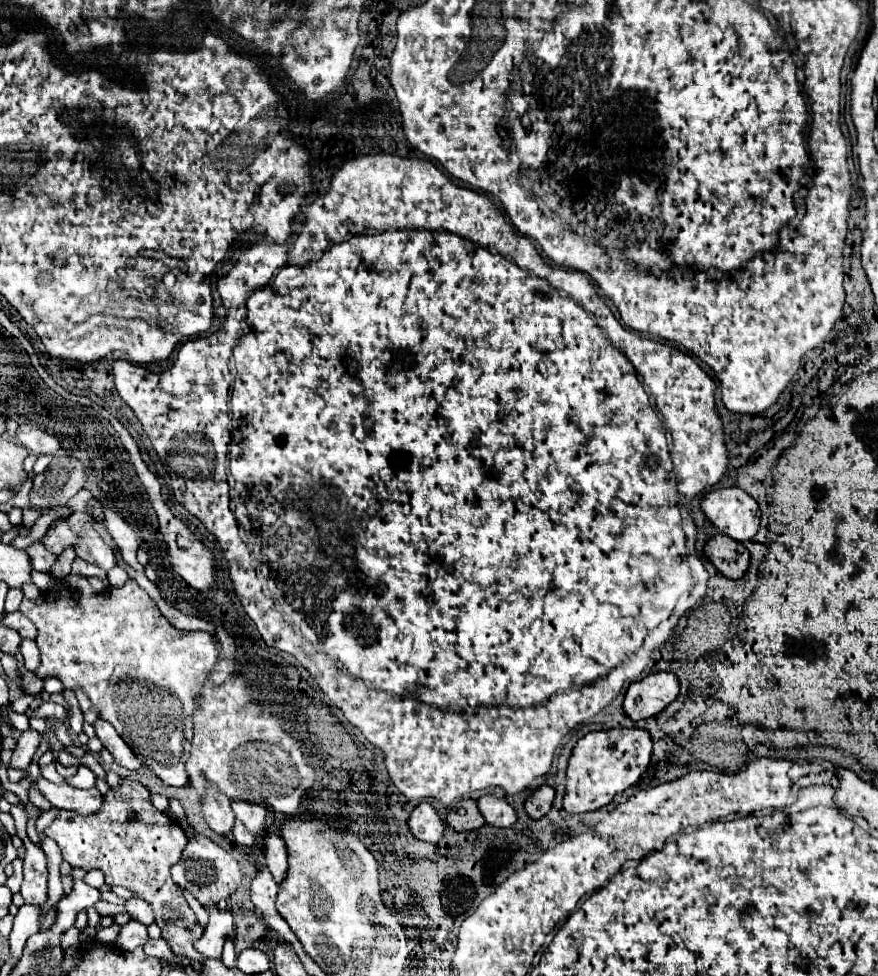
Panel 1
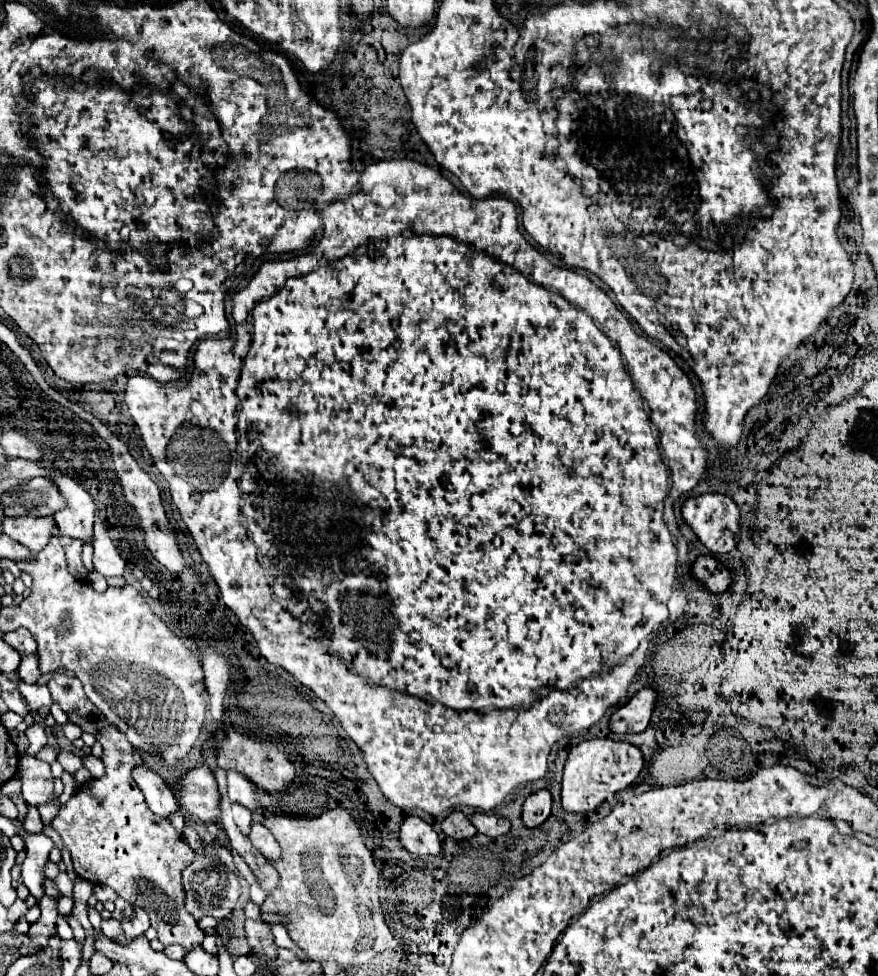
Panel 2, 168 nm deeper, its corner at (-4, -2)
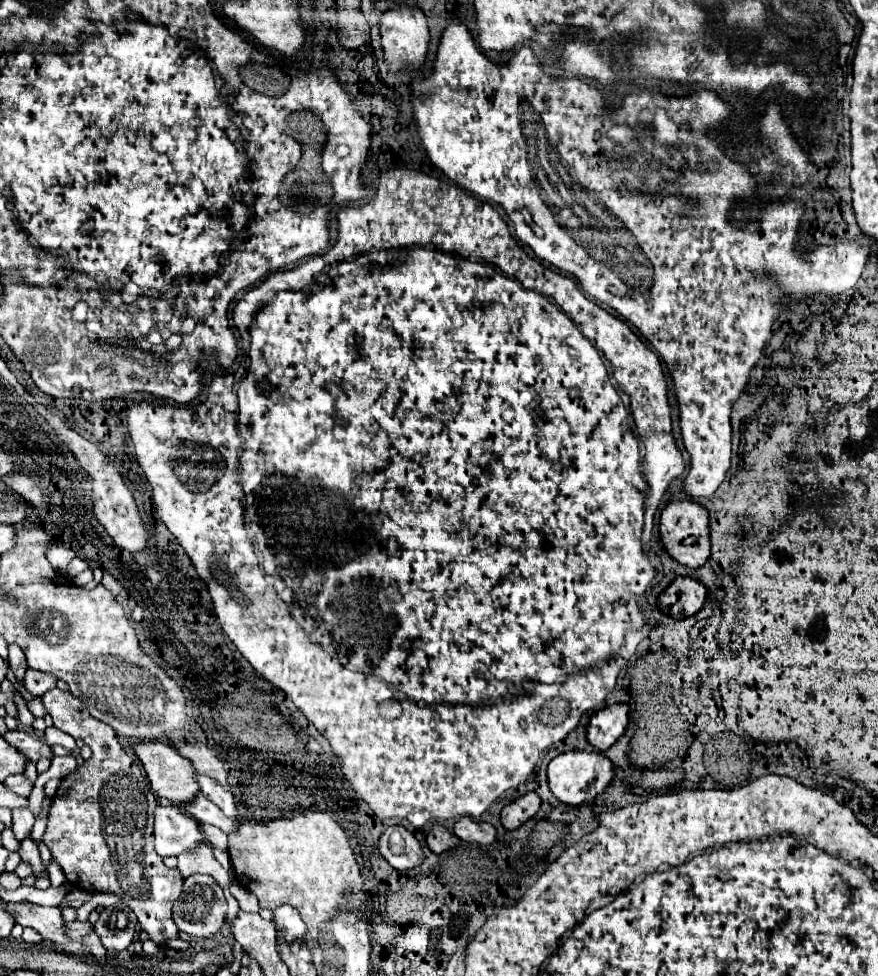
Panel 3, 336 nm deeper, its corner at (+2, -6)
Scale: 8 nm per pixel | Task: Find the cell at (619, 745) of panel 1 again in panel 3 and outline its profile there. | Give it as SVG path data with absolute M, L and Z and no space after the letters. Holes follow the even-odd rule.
M568 751L554 757L548 765L548 785L550 791L566 805L580 805L584 801L592 801L598 793L602 793L614 777L614 765L602 753L592 751Z

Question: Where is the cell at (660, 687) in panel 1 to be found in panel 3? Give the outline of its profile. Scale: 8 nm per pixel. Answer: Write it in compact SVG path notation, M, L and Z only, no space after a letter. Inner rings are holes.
M610 705L606 709L596 711L590 717L588 729L586 729L586 739L592 747L598 751L606 751L608 747L614 745L618 737L624 735L628 725L628 705Z

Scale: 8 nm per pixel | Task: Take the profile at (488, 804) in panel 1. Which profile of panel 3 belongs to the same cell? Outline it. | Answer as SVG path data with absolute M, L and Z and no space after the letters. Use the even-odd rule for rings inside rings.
M462 817L456 821L452 833L456 833L456 837L460 841L466 843L478 843L478 845L490 845L496 837L496 829L490 823L482 823L482 821L474 821L470 817Z

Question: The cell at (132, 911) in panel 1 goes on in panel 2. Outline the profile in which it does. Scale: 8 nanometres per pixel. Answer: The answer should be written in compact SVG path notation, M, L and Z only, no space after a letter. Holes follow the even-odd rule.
M124 899L116 901L116 909L114 909L112 917L120 921L120 925L124 929L124 935L130 937L130 939L142 935L150 927L150 919L148 919L146 911L140 909L138 905L132 905L132 903L124 901Z

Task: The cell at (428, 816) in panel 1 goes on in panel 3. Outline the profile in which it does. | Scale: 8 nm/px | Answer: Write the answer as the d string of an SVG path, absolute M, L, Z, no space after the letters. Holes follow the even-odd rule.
M402 825L388 827L378 841L378 849L380 849L380 855L398 871L414 869L424 859L418 839Z

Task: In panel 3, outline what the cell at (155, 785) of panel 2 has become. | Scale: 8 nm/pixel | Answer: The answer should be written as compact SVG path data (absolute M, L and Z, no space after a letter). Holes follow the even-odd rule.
M174 805L156 807L154 837L156 837L156 853L160 857L178 857L180 853L194 851L204 842L204 835L198 823L192 817L184 815Z

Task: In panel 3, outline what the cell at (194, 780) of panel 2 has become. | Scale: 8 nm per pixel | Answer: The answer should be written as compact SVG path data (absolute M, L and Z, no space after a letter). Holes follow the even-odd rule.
M140 741L140 743L134 743L132 749L138 755L140 763L144 765L144 771L150 779L150 789L156 793L156 797L168 799L174 805L186 805L192 797L196 797L200 787L196 785L192 763L188 763L188 759L178 755L176 749L160 741Z

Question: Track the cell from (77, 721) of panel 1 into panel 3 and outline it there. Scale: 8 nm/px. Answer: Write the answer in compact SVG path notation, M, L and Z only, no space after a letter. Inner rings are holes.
M48 727L48 729L44 731L44 743L46 743L48 747L62 745L62 747L66 747L66 749L70 749L70 751L76 747L74 737L66 735L64 731L60 731L60 729L56 729L56 727Z

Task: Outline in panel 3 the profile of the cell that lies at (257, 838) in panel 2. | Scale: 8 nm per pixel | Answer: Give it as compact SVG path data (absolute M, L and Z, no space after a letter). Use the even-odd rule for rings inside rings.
M198 793L192 801L188 801L184 805L186 813L192 815L198 823L208 823L208 825L216 825L218 829L222 829L224 833L230 833L230 831L236 831L238 829L238 821L236 819L230 819L226 817L212 801L208 801L202 793Z

